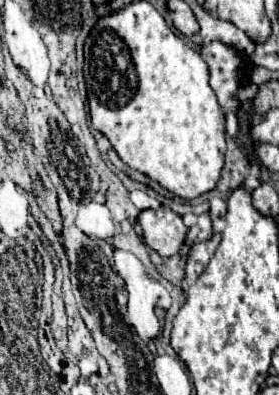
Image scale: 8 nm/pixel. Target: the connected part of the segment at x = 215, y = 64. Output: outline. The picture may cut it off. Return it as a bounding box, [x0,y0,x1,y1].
[201,41,243,113]

